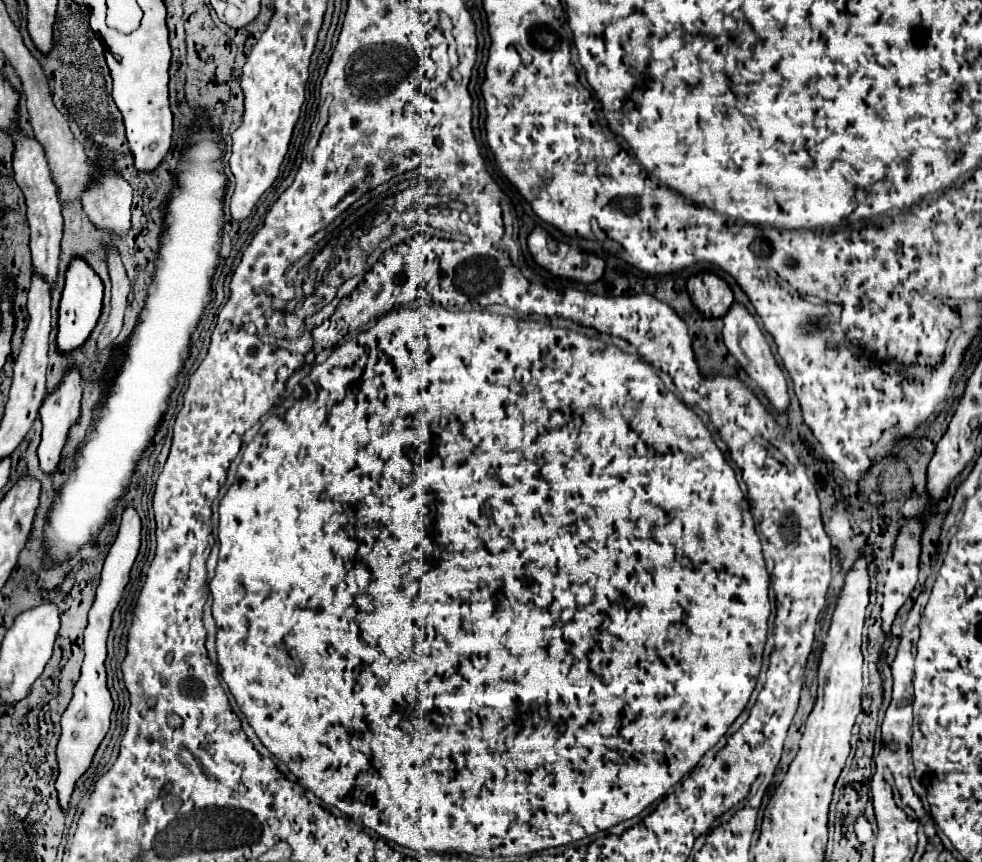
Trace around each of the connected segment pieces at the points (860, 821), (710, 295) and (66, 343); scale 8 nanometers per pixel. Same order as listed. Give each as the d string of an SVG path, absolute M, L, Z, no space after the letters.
M864 816L856 818L856 838L858 838L860 844L864 844L864 842L868 842L872 838L872 826Z
M700 272L688 278L688 294L694 302L694 306L706 316L706 318L722 318L730 304L734 302L732 290L714 272Z
M74 258L74 262L70 262L66 270L64 290L62 290L62 298L58 306L58 348L62 352L72 352L80 344L84 344L86 338L90 336L92 328L96 326L100 318L102 290L104 286L98 274L86 262L82 262L82 258Z

